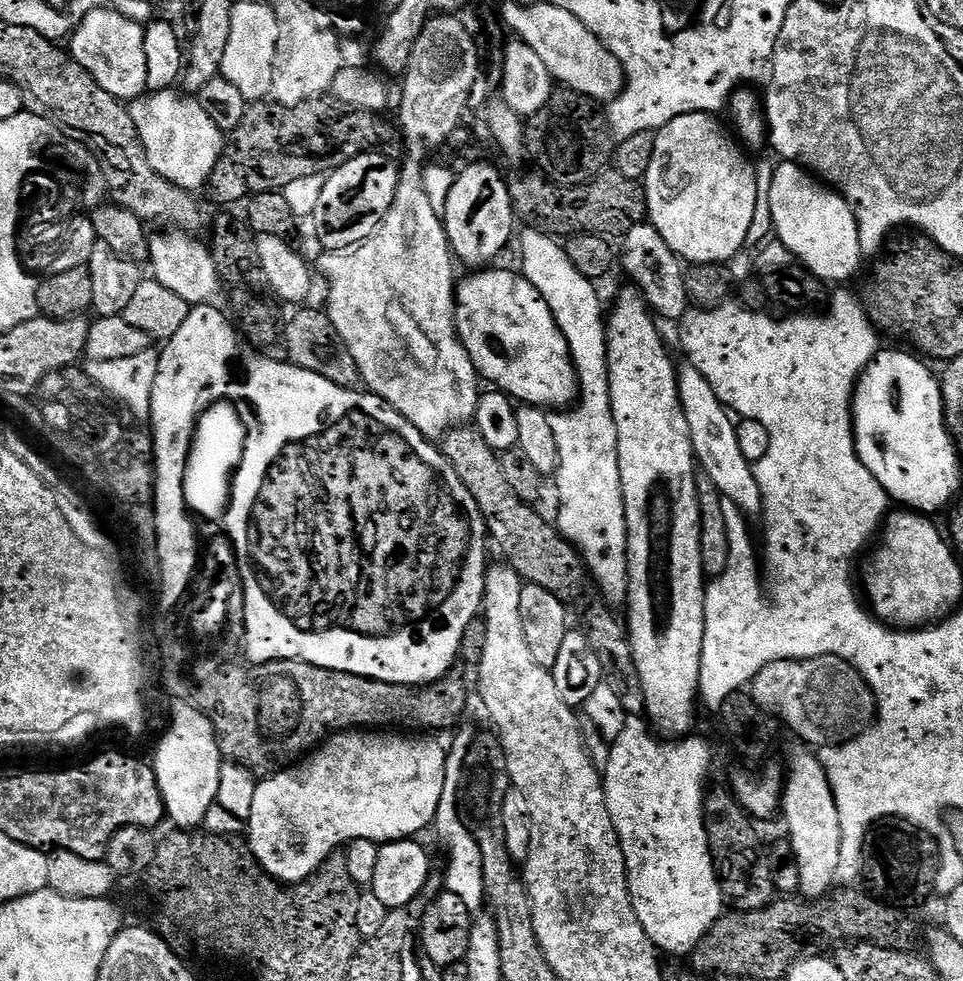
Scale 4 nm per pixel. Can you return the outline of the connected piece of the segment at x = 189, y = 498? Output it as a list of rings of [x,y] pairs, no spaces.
[[[204,404],[204,408],[196,408],[196,412],[192,412],[192,428],[188,428],[188,444],[184,444],[184,464],[180,464],[180,486],[184,489],[185,504],[195,515],[217,518],[229,515],[234,506],[232,491],[238,478],[235,469],[244,453],[245,434],[244,424],[237,422],[232,410],[226,406]]]

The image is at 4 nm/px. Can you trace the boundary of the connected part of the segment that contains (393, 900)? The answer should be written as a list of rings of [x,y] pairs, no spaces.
[[[384,730],[337,732],[323,741],[303,762],[261,779],[254,790],[254,810],[250,810],[250,818],[246,821],[246,839],[254,858],[268,875],[281,884],[301,884],[315,874],[328,856],[349,842],[384,842],[380,844],[374,891],[389,910],[407,908],[411,900],[423,893],[424,884],[430,878],[428,856],[423,846],[404,839],[418,835],[436,819],[447,758],[445,745],[436,740],[439,739],[428,734],[389,734]]]

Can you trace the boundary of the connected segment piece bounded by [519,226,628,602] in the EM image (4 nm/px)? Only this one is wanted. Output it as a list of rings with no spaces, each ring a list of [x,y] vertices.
[[[529,226],[521,234],[520,264],[522,275],[532,283],[534,290],[538,290],[538,294],[542,294],[546,306],[550,306],[570,346],[572,365],[576,367],[578,403],[567,410],[553,411],[550,415],[550,430],[554,430],[560,459],[560,465],[554,473],[556,492],[560,495],[560,520],[558,519],[560,534],[569,537],[576,545],[587,571],[600,583],[605,598],[624,602],[628,599],[628,531],[624,517],[622,482],[618,470],[618,430],[610,406],[606,312],[600,309],[600,296],[596,293],[597,285],[582,274],[578,274],[578,270],[574,270],[570,258],[564,252],[564,244],[549,233],[541,232],[535,226]]]

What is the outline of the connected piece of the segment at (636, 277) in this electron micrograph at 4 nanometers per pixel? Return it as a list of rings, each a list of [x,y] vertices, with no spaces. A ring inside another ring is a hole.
[[[645,222],[634,226],[634,230],[630,230],[627,236],[623,237],[622,244],[624,244],[624,252],[622,248],[624,272],[632,279],[629,281],[643,293],[649,309],[657,317],[665,316],[673,322],[683,320],[690,310],[684,281],[685,269],[682,267],[680,257],[670,250],[670,246],[666,246],[666,238],[658,234],[658,230],[652,223]]]

